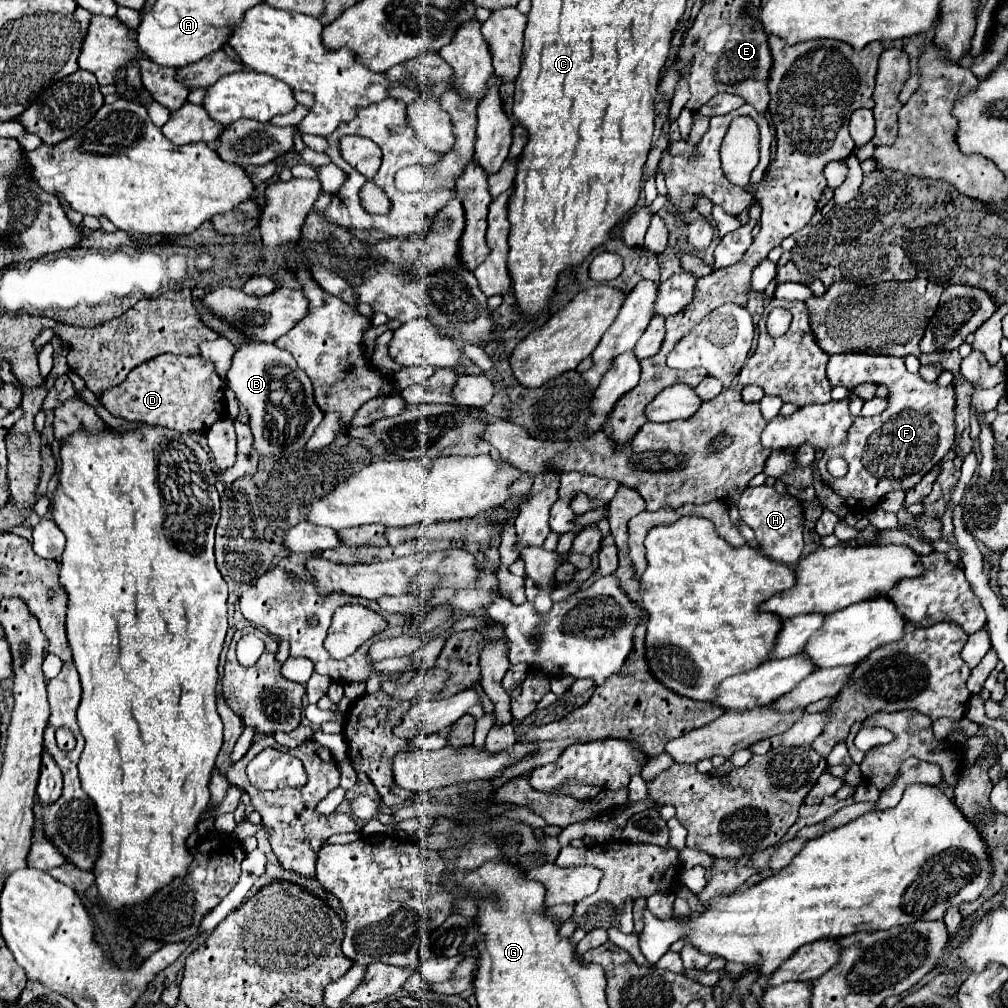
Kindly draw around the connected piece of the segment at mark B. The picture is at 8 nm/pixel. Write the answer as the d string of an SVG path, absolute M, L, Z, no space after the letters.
M249 342L241 346L227 372L227 386L249 412L253 448L261 458L279 458L301 450L323 420L323 414L313 400L309 378L297 368L293 356L275 344Z

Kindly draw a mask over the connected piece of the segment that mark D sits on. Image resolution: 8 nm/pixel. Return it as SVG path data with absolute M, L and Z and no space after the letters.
M161 354L139 364L119 386L107 390L101 398L101 404L117 418L141 420L191 434L207 432L207 428L221 418L219 414L225 412L223 390L225 384L217 376L213 364L201 356Z

